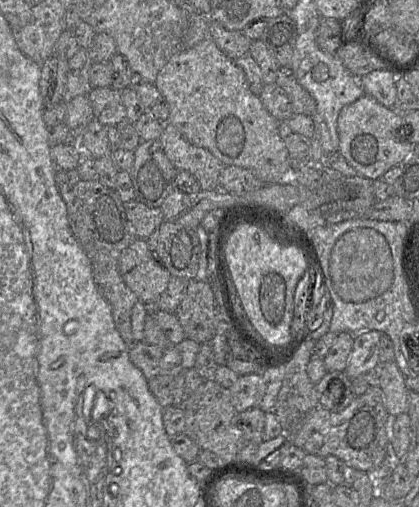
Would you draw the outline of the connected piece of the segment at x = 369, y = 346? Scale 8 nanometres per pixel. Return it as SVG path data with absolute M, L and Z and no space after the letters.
M372 330L354 335L351 354L345 368L350 380L379 366L379 341L381 332Z

